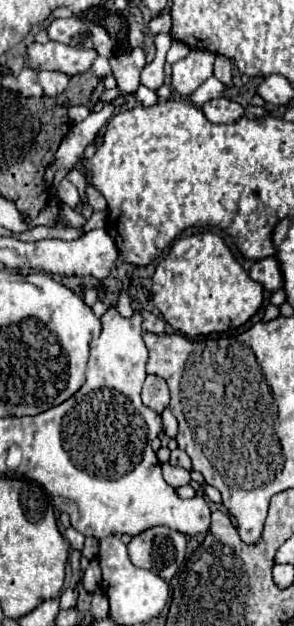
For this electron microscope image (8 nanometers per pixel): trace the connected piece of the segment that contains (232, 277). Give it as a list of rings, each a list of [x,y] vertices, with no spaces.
[[[197,233],[191,237],[177,239],[169,251],[169,255],[157,265],[153,275],[153,303],[165,317],[165,321],[179,333],[187,337],[209,335],[239,329],[245,325],[263,303],[263,285],[253,281],[249,273],[237,263],[229,245],[217,233]]]

